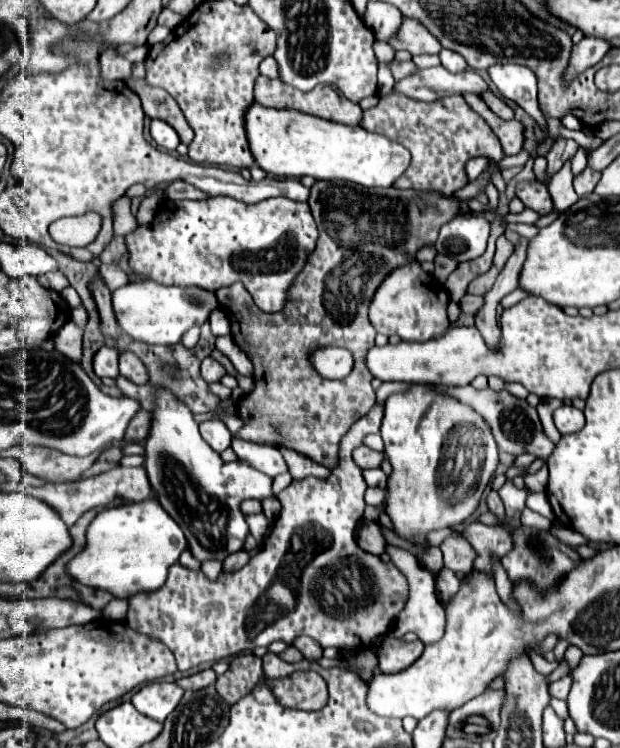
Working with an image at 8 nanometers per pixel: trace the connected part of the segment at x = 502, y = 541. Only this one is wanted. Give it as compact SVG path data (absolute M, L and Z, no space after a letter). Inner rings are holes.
M475 521L465 525L463 537L479 553L473 569L479 569L479 571L485 571L485 573L491 573L491 555L493 553L503 557L513 549L513 539L509 529L505 527L487 526Z

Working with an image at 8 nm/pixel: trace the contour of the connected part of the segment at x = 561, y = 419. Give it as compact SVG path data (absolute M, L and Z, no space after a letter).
M563 405L555 411L555 425L559 429L561 435L565 433L577 433L583 429L585 425L585 417L583 417L583 411L575 409L573 405Z

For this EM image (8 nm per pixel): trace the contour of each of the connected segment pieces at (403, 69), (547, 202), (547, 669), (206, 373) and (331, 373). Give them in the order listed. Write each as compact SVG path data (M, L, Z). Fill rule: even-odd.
M393 61L393 63L391 63L391 71L393 71L395 81L399 81L399 79L403 79L403 77L413 75L413 71L417 71L417 65L415 65L413 61L405 61L405 63Z
M521 181L517 185L517 197L525 203L525 207L537 211L539 215L547 215L553 211L553 201L547 185L541 185L539 181Z
M527 647L527 655L530 657L534 668L545 676L553 672L558 665L558 661L548 662L543 656L536 654L534 647Z
M205 357L205 359L203 359L203 363L201 363L201 375L203 375L203 379L205 379L207 383L221 381L221 377L223 377L225 373L227 373L225 367L223 367L219 361L215 361L213 357Z
M327 346L309 353L309 361L313 369L321 373L325 379L343 379L353 368L354 360L351 353L340 347Z

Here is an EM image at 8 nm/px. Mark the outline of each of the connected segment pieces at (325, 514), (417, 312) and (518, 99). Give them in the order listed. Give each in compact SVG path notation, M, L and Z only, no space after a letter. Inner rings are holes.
M377 405L363 415L341 439L339 463L331 469L331 475L325 479L305 477L291 481L277 499L281 501L281 513L273 523L273 529L259 553L251 561L233 573L221 571L217 581L211 581L203 571L193 571L175 563L169 569L169 577L163 587L157 591L143 591L129 599L127 625L139 633L151 635L163 641L175 655L179 671L187 671L201 663L215 663L235 653L251 651L255 647L269 647L273 641L293 643L299 635L309 635L321 643L321 647L337 649L359 649L361 645L369 647L375 637L387 633L393 619L405 607L409 585L405 575L389 561L383 563L377 555L363 551L355 541L355 529L365 511L365 489L367 483L361 475L361 469L355 465L351 451L363 443L367 433L379 433L383 419L383 405Z
M413 261L409 267L397 267L397 271L387 275L385 283L377 287L369 305L369 321L381 335L399 335L403 341L429 341L441 337L449 327L447 303L449 293L443 283L425 273L419 261Z
M493 65L489 67L489 77L501 91L501 95L509 101L515 101L519 107L523 107L539 125L544 132L542 142L549 137L546 120L537 103L537 79L529 67L523 65Z

